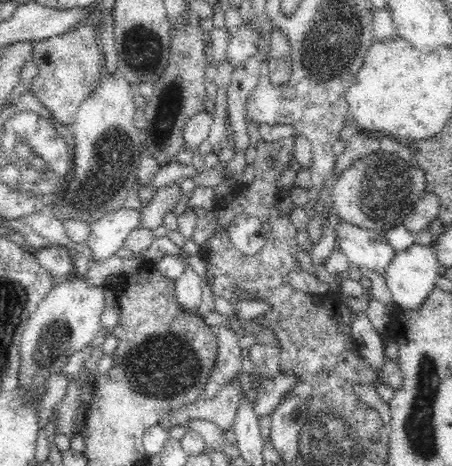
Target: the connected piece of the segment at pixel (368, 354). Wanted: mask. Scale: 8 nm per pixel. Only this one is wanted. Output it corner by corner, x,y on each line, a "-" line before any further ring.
360,314
352,322
351,334
359,354
368,360
373,368
380,370
386,358
383,334
374,329
372,322
364,314

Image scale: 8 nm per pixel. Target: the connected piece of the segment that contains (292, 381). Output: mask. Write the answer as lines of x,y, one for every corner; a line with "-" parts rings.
277,373
272,378
263,380
260,390
254,400
254,413
256,417
262,418
271,415
276,406
283,399
284,394
288,394
300,379
296,375

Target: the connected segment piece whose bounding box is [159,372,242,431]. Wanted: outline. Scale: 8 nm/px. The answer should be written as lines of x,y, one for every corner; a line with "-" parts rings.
241,374
230,383
220,386
216,396
210,400
199,399
193,404
184,406
180,411
167,415
159,425
167,431
174,426
187,426
190,420
206,420
220,428
231,429
241,402

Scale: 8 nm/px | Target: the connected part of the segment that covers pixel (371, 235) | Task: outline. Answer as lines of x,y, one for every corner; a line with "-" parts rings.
338,222
333,234
339,240
341,251
358,267
365,266
383,275
395,255
384,232

